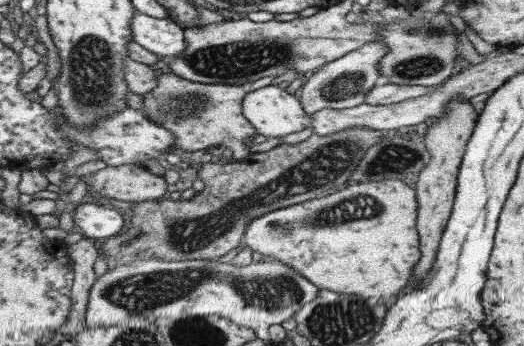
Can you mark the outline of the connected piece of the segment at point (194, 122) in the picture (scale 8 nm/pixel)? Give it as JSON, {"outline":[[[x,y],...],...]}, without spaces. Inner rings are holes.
{"outline":[[[163,73],[156,81],[153,90],[143,93],[139,111],[175,136],[173,148],[192,152],[206,149],[209,145],[223,144],[232,149],[235,160],[250,154],[245,141],[255,136],[255,129],[241,111],[241,101],[248,91],[247,86],[194,83],[173,73]]]}

